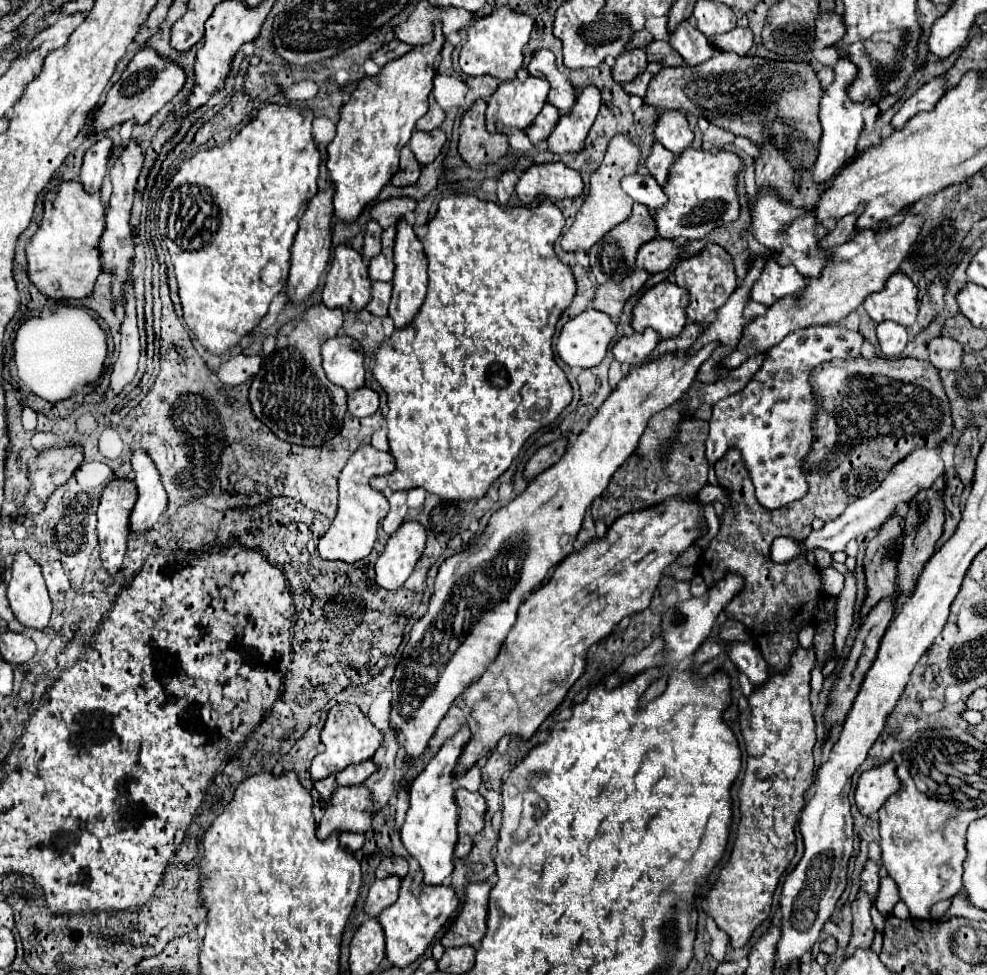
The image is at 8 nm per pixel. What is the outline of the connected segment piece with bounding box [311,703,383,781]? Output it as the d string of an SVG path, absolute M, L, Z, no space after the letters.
M339 703L329 711L327 723L325 723L325 727L321 731L321 743L325 745L325 751L319 753L311 763L311 779L313 781L325 779L325 777L329 777L333 773L339 773L349 765L373 759L375 751L383 743L383 735L375 725L371 725L367 721L367 717L361 713L361 709L357 705Z

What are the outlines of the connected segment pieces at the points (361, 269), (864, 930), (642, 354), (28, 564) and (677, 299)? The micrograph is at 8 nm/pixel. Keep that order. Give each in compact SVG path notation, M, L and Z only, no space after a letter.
M345 245L335 249L321 297L323 305L329 309L359 313L369 305L371 279L363 257L355 249Z
M859 891L857 899L853 901L853 935L851 935L845 957L851 957L855 953L855 949L871 947L873 937L875 937L875 927L871 923L871 915L869 915L871 905L873 905L873 901L869 899L869 895Z
M645 331L645 333L633 333L631 337L621 337L613 345L613 355L619 363L627 363L631 367L643 365L653 349L659 343L659 335L655 331Z
M19 551L13 557L11 579L7 581L7 599L21 625L31 629L47 627L51 599L41 575L41 565L25 551Z
M663 281L639 297L633 307L631 327L635 331L645 331L651 327L661 335L661 339L673 339L687 323L687 305L687 291L671 281Z

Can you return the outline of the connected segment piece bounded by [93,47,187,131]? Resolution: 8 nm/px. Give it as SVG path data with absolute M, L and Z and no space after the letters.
M143 47L137 51L137 55L131 59L127 69L123 71L121 79L109 89L105 105L95 113L95 131L105 131L117 123L123 123L127 119L135 119L137 123L147 123L165 103L169 103L185 85L187 73L181 65L177 65L173 59L163 57L151 47Z

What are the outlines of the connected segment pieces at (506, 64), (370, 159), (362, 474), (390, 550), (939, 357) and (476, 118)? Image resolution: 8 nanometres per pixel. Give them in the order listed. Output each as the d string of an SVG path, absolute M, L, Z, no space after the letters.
M507 7L493 11L489 17L475 21L469 27L469 39L459 53L461 71L467 77L495 77L499 83L511 81L515 73L523 65L523 49L529 43L529 35L533 29L533 19L529 15L519 15L509 11Z
M435 23L435 39L411 53L387 63L371 83L359 83L341 109L337 135L329 143L327 169L335 185L335 217L355 223L365 207L379 197L383 185L399 171L399 151L409 143L415 123L429 111L427 97L433 89L435 59L443 47L441 25Z
M363 445L351 455L351 459L347 461L347 465L343 467L343 471L339 475L339 509L337 509L337 517L331 523L329 531L319 539L317 549L319 549L319 555L323 559L343 561L343 563L353 565L353 563L365 559L373 551L379 521L389 513L389 503L383 497L383 493L371 489L369 479L373 479L375 475L389 475L393 469L395 469L393 455L377 451L371 445Z
M417 521L403 523L399 531L389 537L385 551L375 563L375 583L389 591L399 589L409 579L413 567L421 559L425 543L425 527L421 527Z
M947 335L937 337L929 343L929 361L937 367L937 369L959 369L963 363L963 347L961 343L957 343L955 339L949 339Z
M477 101L469 111L465 111L459 127L459 155L471 169L483 169L509 151L507 135L493 135L485 129L485 101Z

